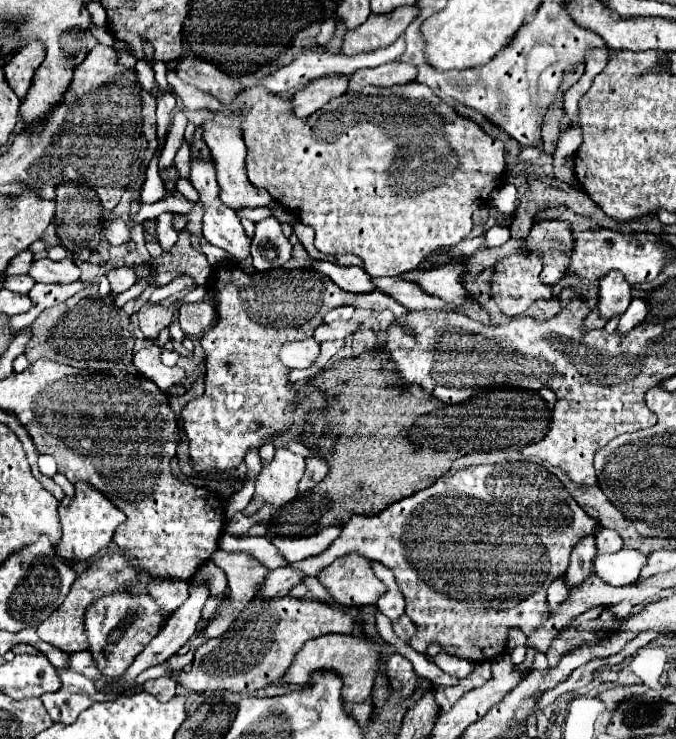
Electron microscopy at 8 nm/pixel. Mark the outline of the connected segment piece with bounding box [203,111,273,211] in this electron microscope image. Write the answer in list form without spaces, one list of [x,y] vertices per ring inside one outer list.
[[[209,111],[209,117],[205,121],[205,131],[203,137],[213,153],[215,159],[215,169],[217,169],[217,181],[219,181],[219,199],[239,211],[245,207],[267,207],[273,203],[271,195],[263,189],[257,189],[249,183],[247,175],[245,175],[245,155],[247,155],[247,147],[243,143],[243,131],[241,131],[241,123],[235,117],[225,117],[221,113]]]

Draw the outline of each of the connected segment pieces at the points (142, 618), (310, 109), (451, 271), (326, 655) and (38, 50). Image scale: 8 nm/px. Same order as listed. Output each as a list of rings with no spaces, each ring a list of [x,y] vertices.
[[[125,591],[103,595],[87,609],[85,615],[85,635],[91,643],[89,651],[107,679],[119,679],[133,663],[135,655],[145,649],[145,645],[161,631],[161,627],[163,617],[151,595],[129,595]]]
[[[327,75],[311,81],[305,89],[295,93],[293,97],[293,111],[297,117],[305,119],[321,109],[329,99],[339,97],[347,91],[349,77],[345,75]]]
[[[453,259],[445,265],[439,265],[435,269],[423,271],[423,269],[415,269],[411,273],[405,273],[403,279],[415,281],[423,291],[427,291],[429,295],[435,295],[439,299],[447,299],[453,301],[457,299],[457,303],[471,303],[473,299],[467,297],[463,283],[459,281],[461,273],[465,271],[461,259]]]
[[[323,635],[311,639],[311,643],[305,643],[299,655],[295,655],[295,663],[287,669],[281,685],[309,685],[309,679],[317,669],[329,669],[343,679],[343,703],[363,703],[373,691],[379,669],[379,651],[371,647],[371,639],[365,635]]]
[[[33,41],[27,43],[15,57],[11,57],[11,61],[3,67],[5,71],[5,79],[9,83],[9,87],[19,95],[27,95],[29,87],[33,85],[33,75],[37,71],[37,67],[43,63],[45,59],[45,49],[43,43]]]

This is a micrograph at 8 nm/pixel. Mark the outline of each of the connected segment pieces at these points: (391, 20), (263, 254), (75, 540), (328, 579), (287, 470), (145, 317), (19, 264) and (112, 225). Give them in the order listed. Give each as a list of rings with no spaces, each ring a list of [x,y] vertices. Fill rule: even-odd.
[[[413,5],[399,7],[385,15],[369,15],[369,19],[363,25],[345,33],[345,41],[339,51],[343,51],[343,55],[359,55],[363,51],[383,49],[395,43],[399,35],[403,35],[403,31],[415,19],[417,13],[419,7]]]
[[[275,217],[263,219],[257,223],[255,237],[251,241],[251,267],[253,271],[265,273],[283,267],[291,259],[293,245],[281,233],[281,227]]]
[[[79,481],[75,484],[74,497],[65,497],[59,505],[59,519],[63,527],[61,541],[57,545],[57,555],[67,561],[87,561],[111,543],[113,531],[125,521],[123,511],[119,511],[97,487]]]
[[[347,553],[335,559],[319,573],[319,581],[329,589],[333,599],[345,607],[377,603],[387,591],[387,585],[373,573],[371,559],[359,553]]]
[[[279,449],[271,463],[263,463],[263,471],[259,473],[257,483],[255,483],[255,495],[249,501],[249,505],[243,509],[243,513],[255,515],[263,505],[271,505],[273,509],[283,507],[285,503],[289,503],[297,495],[297,481],[303,477],[303,473],[305,473],[305,457],[297,455],[297,453],[291,453],[287,449]]]
[[[175,301],[169,307],[163,307],[163,305],[151,307],[149,303],[143,305],[139,311],[139,327],[143,335],[155,343],[159,333],[173,323],[173,317],[179,311],[179,307],[181,307],[181,301]]]
[[[29,250],[19,253],[10,261],[9,265],[7,265],[5,273],[7,273],[7,275],[27,275],[33,262],[33,257],[34,255]]]
[[[105,222],[103,232],[111,245],[122,245],[131,240],[124,222]]]

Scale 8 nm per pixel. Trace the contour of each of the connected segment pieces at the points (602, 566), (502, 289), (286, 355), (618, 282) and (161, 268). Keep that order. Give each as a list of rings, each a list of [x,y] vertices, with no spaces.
[[[621,549],[611,555],[595,557],[595,573],[609,585],[633,585],[645,567],[647,557],[637,549]]]
[[[529,251],[503,257],[495,263],[495,271],[493,271],[493,277],[491,277],[491,299],[495,299],[495,303],[499,305],[499,309],[505,315],[509,315],[509,317],[521,315],[523,311],[529,309],[529,305],[533,301],[537,301],[537,299],[549,301],[551,297],[555,297],[551,285],[545,285],[539,279],[541,269],[543,269],[543,261],[539,259],[539,255],[529,253]]]
[[[315,339],[285,343],[281,347],[281,361],[293,369],[307,369],[307,367],[315,365],[319,351],[321,351],[321,345]]]
[[[611,271],[609,275],[605,275],[599,283],[599,315],[609,321],[613,317],[621,317],[629,303],[631,303],[633,295],[631,294],[631,286],[625,283],[625,278],[619,271]]]
[[[181,231],[171,251],[163,251],[163,255],[157,259],[151,257],[149,261],[145,261],[145,265],[155,271],[155,287],[163,287],[181,275],[189,275],[197,285],[207,287],[209,277],[213,273],[213,267],[209,265],[207,257],[191,247],[189,231]]]

